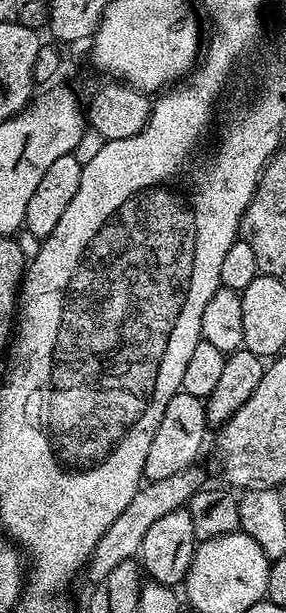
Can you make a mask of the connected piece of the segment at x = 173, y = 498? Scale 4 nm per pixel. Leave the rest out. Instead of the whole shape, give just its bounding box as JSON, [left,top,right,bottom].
[87,463,206,583]

